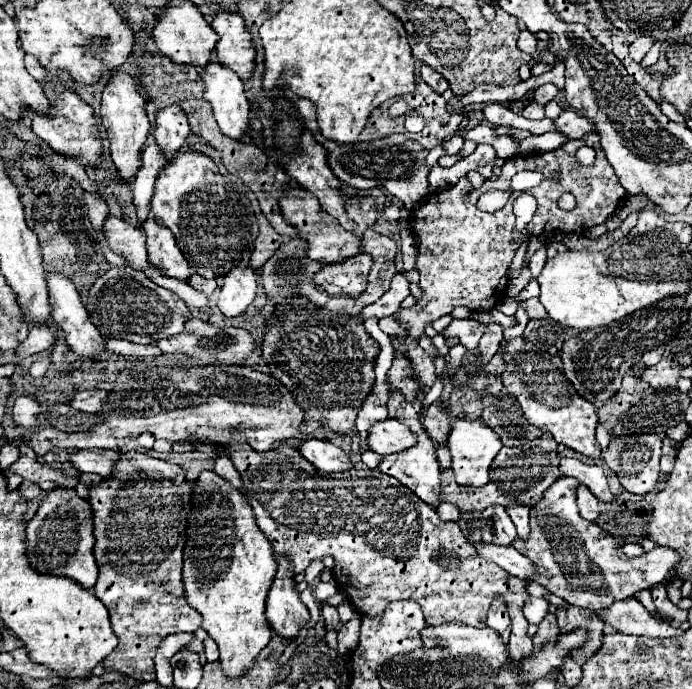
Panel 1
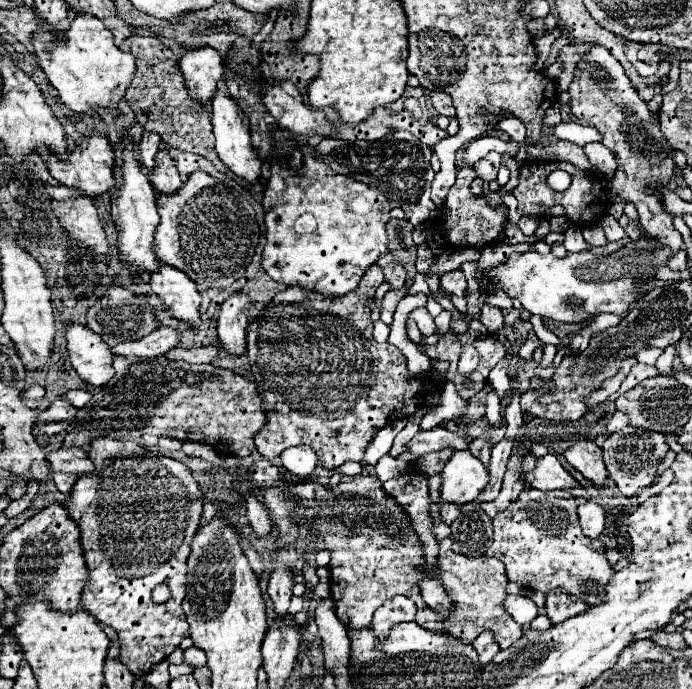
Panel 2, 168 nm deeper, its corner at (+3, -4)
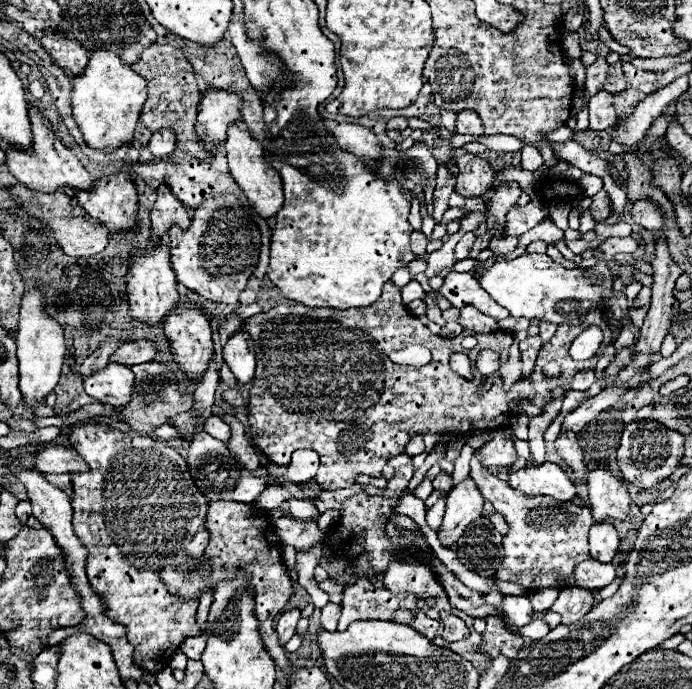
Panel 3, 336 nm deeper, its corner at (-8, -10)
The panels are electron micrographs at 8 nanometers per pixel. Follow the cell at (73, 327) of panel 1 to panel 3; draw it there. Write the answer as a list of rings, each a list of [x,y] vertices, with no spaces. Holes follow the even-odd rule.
[[[108,363],[106,367],[98,369],[90,377],[84,379],[84,391],[98,399],[100,403],[120,407],[128,403],[132,395],[134,385],[134,373],[120,365],[120,363]]]

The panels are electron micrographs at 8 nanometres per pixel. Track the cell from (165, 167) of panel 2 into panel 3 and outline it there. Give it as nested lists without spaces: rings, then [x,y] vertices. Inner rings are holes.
[[[162,183],[158,187],[158,199],[152,207],[150,213],[152,219],[152,237],[162,239],[164,233],[168,233],[168,229],[176,223],[182,229],[188,227],[190,217],[188,217],[188,209],[184,207],[184,203],[168,189],[166,183]]]

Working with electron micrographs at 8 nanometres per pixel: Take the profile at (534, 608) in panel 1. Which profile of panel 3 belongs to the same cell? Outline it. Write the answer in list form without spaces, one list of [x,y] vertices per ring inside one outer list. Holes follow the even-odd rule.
[[[526,595],[504,597],[504,615],[508,623],[512,623],[514,627],[522,627],[534,619],[534,609]]]

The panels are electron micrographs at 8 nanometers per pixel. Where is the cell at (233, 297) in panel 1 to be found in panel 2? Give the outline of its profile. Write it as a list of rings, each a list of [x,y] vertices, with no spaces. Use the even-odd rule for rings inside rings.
[[[233,293],[221,305],[217,319],[217,335],[221,347],[231,355],[245,353],[245,329],[249,325],[247,311],[249,311],[249,297],[245,293]]]

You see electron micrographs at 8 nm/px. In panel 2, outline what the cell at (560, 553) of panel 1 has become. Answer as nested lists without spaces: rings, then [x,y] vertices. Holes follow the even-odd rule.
[[[523,489],[507,509],[493,517],[493,531],[495,537],[487,555],[505,563],[509,581],[543,593],[563,589],[587,605],[601,603],[603,587],[615,571],[605,559],[603,543],[581,533],[577,501],[573,497],[561,499],[537,489]]]

